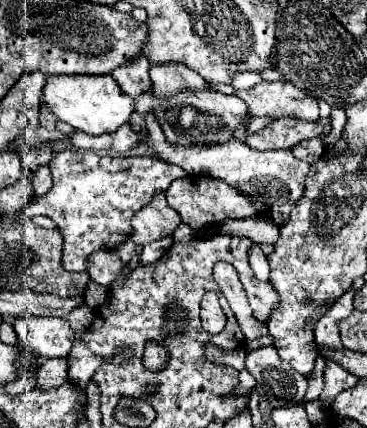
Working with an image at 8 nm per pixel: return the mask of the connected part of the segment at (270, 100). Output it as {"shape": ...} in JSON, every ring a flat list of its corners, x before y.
{"shape":[[275,81,275,83,257,83,251,89,235,91,239,99,243,99,249,105,249,117,241,127,233,131,233,137,239,141,245,141,247,127,253,117,297,117,305,121,319,121,319,105,313,97,305,95,291,83]]}

